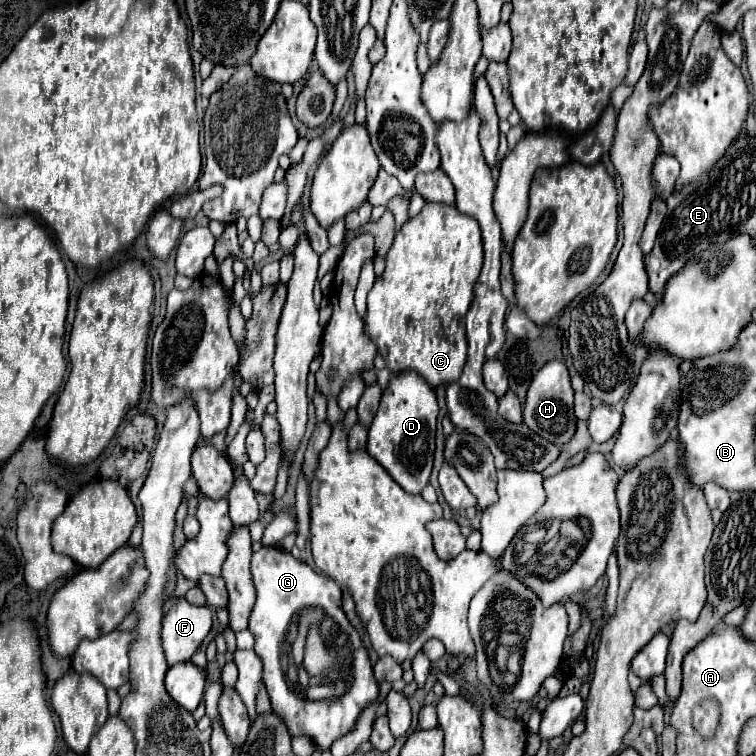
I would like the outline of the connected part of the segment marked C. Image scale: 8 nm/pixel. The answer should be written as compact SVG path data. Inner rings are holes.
M425 203L421 213L399 229L385 259L387 267L367 295L365 335L377 345L389 371L415 371L425 377L431 387L457 381L467 360L467 337L462 321L469 301L473 301L473 285L483 265L483 243L477 221L459 213L453 205Z

